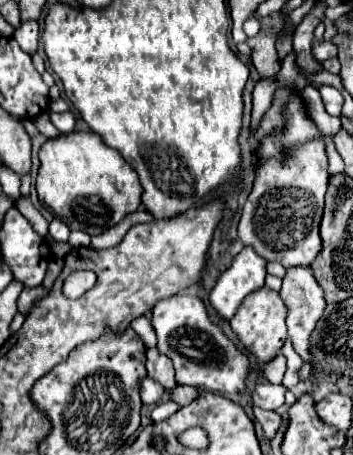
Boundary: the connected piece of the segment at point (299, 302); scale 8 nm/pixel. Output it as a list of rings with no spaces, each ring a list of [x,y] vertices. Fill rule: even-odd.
[[[288,268],[282,278],[280,296],[288,308],[288,338],[304,362],[310,362],[308,338],[326,306],[322,288],[314,280],[310,268]]]

